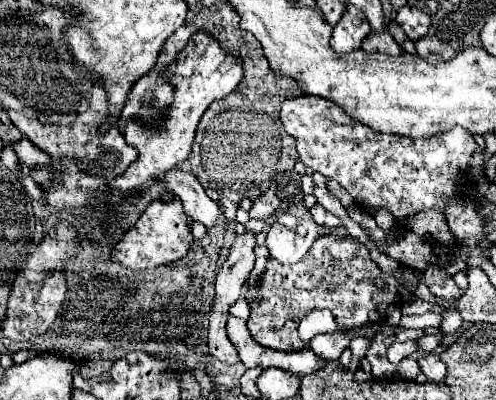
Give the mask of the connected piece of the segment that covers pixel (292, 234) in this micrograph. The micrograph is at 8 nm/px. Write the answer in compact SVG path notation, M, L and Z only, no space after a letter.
M304 221L304 225L298 225L296 229L274 223L266 235L266 247L270 249L272 259L280 261L282 265L292 265L308 253L316 237L328 233L330 227L320 227L314 221Z

